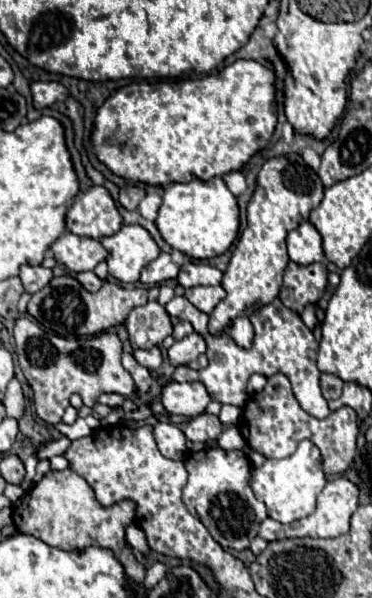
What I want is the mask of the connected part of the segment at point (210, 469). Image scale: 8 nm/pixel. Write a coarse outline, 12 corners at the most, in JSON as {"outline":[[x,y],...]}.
{"outline":[[188,453],[186,509],[224,549],[268,517],[246,453]]}

